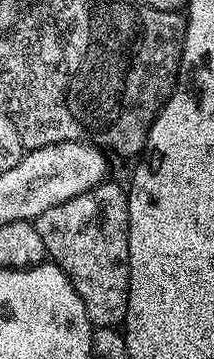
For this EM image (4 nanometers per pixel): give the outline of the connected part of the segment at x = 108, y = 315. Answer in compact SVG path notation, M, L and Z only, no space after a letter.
M112 181L100 183L90 191L71 197L71 201L47 209L47 213L36 219L35 226L39 237L43 237L46 256L69 276L94 328L124 324L129 300L129 197L126 188Z

